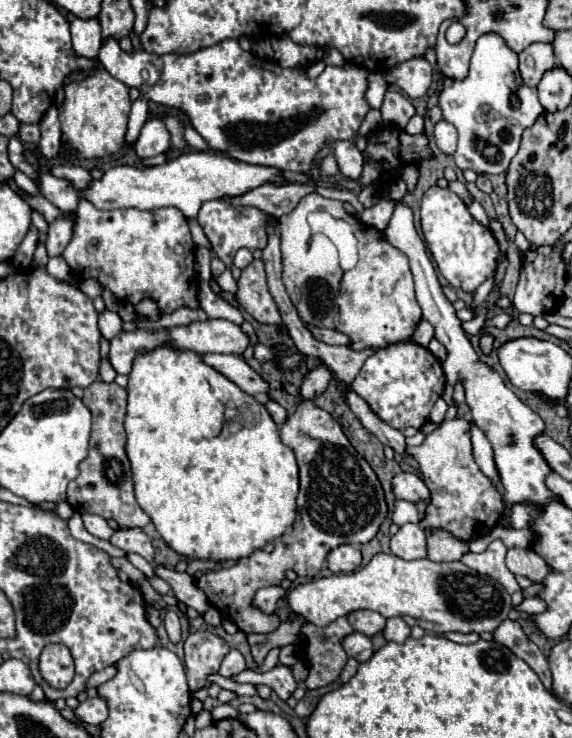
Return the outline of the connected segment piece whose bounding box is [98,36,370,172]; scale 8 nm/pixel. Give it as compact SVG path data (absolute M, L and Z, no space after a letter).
M116 38L102 40L98 50L100 64L120 82L136 86L150 100L180 108L194 130L210 144L218 154L228 154L246 164L274 166L280 170L308 172L314 156L320 152L324 142L332 140L352 140L358 132L366 112L370 110L364 100L368 88L368 70L348 64L346 68L326 66L324 72L310 80L300 68L280 68L274 60L260 60L252 52L238 46L236 40L222 40L212 48L202 48L194 54L150 54L146 50L124 52Z

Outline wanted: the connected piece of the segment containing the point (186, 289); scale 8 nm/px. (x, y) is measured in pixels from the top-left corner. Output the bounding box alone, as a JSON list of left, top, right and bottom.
[62,202,198,314]

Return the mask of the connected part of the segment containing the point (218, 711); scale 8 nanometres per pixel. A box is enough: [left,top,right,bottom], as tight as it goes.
[210,704,238,722]

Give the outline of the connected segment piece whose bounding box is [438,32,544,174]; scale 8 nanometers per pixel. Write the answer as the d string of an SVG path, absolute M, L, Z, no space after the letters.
M494 32L480 36L476 40L472 58L474 60L470 62L470 72L464 80L444 78L444 88L438 96L438 106L442 110L442 118L446 122L454 124L454 128L458 130L458 154L454 154L454 160L458 156L456 166L460 170L470 168L476 174L504 174L508 170L512 156L516 156L516 152L518 152L522 130L532 126L536 122L536 118L544 112L544 108L538 102L536 88L528 88L520 80L518 54L512 48L508 48L508 44L504 42L502 36L498 36Z

